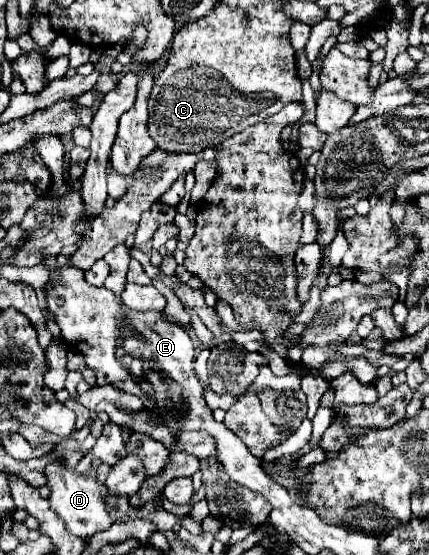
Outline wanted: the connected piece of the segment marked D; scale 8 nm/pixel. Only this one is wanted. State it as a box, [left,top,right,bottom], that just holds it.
[45,455,113,539]

